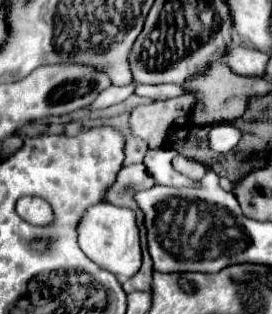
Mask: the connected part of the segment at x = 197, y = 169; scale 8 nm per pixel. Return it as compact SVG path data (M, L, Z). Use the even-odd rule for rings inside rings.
M188 160L188 166L184 164L176 164L174 166L178 172L182 172L182 174L186 174L186 176L190 176L190 178L194 178L194 180L200 180L202 176L204 176L204 172L206 172L206 168L204 168L204 164L200 164L200 162L190 162Z

